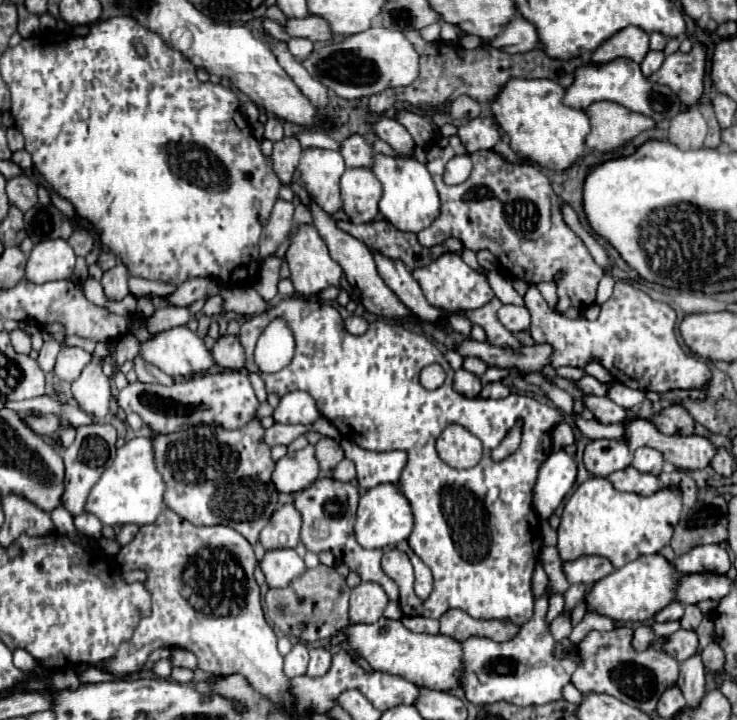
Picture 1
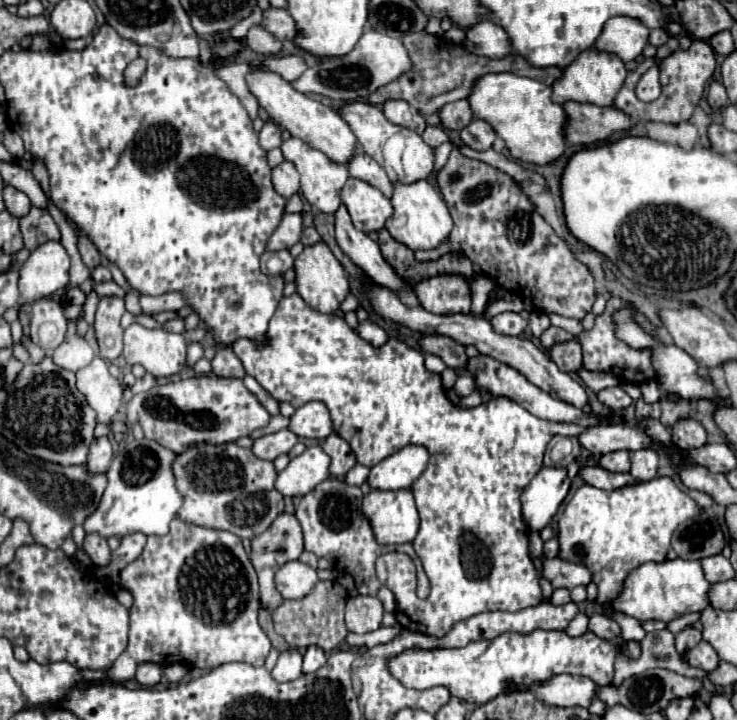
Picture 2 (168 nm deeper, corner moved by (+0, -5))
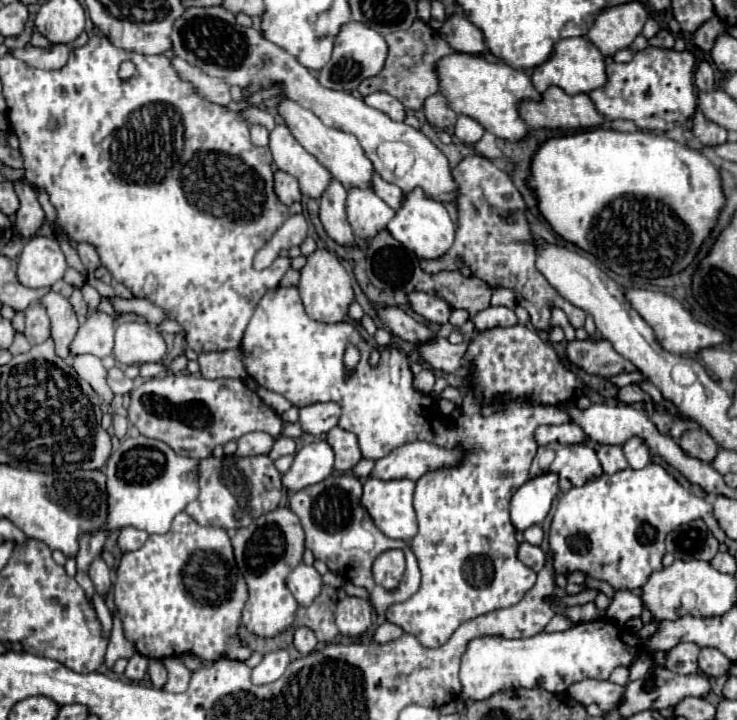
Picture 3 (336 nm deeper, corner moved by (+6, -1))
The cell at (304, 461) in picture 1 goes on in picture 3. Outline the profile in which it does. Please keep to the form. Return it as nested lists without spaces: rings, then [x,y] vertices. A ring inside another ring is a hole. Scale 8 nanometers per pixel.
[[[315,441],[297,451],[291,469],[283,475],[283,485],[301,491],[327,479],[333,473],[333,449],[327,441]]]

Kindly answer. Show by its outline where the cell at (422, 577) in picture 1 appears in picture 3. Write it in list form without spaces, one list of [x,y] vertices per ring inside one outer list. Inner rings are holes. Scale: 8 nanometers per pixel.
[[[333,475],[317,485],[311,485],[311,487],[305,487],[305,489],[293,493],[289,497],[289,507],[301,519],[301,525],[305,531],[305,547],[311,549],[315,559],[325,561],[331,571],[339,573],[341,577],[347,577],[351,583],[365,587],[371,593],[371,603],[375,605],[375,611],[381,615],[387,611],[387,607],[409,599],[419,589],[421,575],[419,575],[417,559],[415,559],[413,551],[409,549],[409,545],[405,541],[385,537],[375,527],[367,509],[361,505],[361,493],[363,493],[363,487],[361,487],[357,477]],[[390,549],[401,549],[405,553],[405,559],[407,559],[403,579],[401,579],[399,587],[393,591],[387,591],[381,585],[377,585],[373,579],[373,573],[371,573],[373,561],[383,551]]]

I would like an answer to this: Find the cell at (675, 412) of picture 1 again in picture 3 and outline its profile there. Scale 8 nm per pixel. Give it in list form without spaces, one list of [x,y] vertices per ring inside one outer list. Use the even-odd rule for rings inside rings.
[[[705,429],[687,431],[687,433],[681,437],[679,447],[681,447],[689,457],[701,459],[701,461],[705,461],[705,463],[711,463],[711,461],[717,457],[717,453],[719,453],[717,441],[715,441]]]

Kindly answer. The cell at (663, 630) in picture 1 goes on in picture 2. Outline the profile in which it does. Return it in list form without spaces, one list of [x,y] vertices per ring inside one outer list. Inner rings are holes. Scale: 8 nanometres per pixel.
[[[613,613],[613,619],[619,623],[625,641],[629,641],[629,639],[633,639],[633,641],[643,641],[645,629],[641,627],[641,623],[639,623],[637,619],[627,617],[627,615],[623,615],[623,613]]]

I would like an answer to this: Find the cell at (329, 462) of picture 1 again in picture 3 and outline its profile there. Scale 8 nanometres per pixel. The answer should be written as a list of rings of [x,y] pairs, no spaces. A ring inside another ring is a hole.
[[[333,427],[327,435],[327,443],[335,451],[335,469],[341,473],[351,471],[363,459],[357,435],[353,435],[351,431],[345,431],[341,427]]]

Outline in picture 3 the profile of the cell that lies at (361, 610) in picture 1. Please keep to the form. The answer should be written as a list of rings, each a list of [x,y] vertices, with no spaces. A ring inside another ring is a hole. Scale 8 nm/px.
[[[345,597],[337,603],[337,627],[345,637],[363,635],[371,627],[371,605],[367,599]]]

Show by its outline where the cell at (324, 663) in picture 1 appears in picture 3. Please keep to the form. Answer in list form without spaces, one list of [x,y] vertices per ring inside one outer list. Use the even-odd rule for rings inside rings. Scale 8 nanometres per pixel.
[[[297,627],[295,629],[295,647],[301,651],[301,655],[309,655],[317,645],[315,633],[309,627]]]

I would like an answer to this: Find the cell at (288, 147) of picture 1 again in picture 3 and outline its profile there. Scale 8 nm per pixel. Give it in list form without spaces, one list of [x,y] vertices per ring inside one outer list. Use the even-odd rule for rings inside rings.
[[[283,171],[275,173],[275,193],[287,207],[295,201],[301,201],[301,191],[299,191],[297,179]]]

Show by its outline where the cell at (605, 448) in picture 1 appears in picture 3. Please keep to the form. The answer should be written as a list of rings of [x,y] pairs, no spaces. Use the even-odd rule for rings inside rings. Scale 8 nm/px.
[[[599,445],[597,447],[597,459],[599,459],[599,463],[607,475],[613,475],[613,473],[629,467],[629,463],[623,455],[623,449],[619,445]]]

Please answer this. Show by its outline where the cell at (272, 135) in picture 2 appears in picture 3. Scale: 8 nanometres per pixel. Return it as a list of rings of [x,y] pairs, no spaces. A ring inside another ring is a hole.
[[[251,125],[251,141],[259,147],[265,147],[269,143],[269,131],[263,125]]]

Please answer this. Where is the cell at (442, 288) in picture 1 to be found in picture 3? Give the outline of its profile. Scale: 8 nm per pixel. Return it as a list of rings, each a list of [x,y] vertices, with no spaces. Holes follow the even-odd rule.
[[[415,291],[415,293],[409,293],[407,299],[409,299],[411,309],[413,309],[417,315],[425,317],[427,321],[431,321],[431,323],[435,323],[435,325],[447,323],[449,315],[451,315],[451,307],[449,307],[443,299],[439,299],[439,297],[433,297],[433,295]]]

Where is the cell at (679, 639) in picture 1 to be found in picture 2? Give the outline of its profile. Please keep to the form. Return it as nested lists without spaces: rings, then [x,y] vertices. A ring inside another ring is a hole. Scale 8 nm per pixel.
[[[701,641],[699,645],[691,647],[691,649],[683,655],[683,659],[685,659],[689,665],[701,667],[701,669],[705,669],[705,671],[713,671],[713,669],[717,667],[717,663],[719,663],[719,657],[717,657],[715,649],[713,649],[707,641]]]

